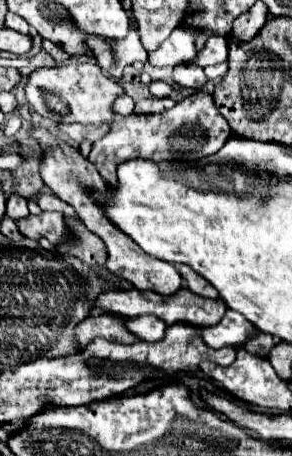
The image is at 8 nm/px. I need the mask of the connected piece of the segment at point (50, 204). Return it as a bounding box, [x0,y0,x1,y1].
[37,194,79,218]

